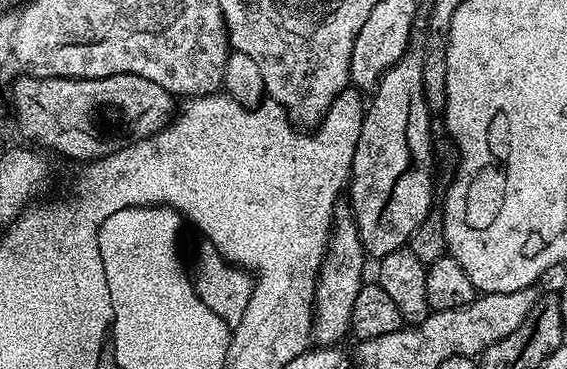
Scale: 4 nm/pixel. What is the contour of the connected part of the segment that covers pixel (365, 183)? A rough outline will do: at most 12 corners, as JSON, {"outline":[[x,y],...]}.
{"outline":[[426,47],[362,115],[348,198],[365,253],[403,249],[434,206]]}

